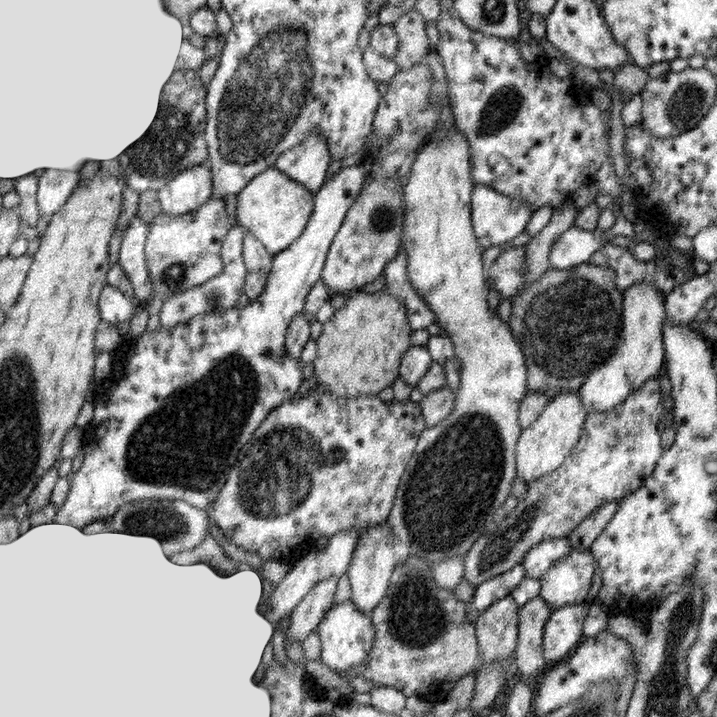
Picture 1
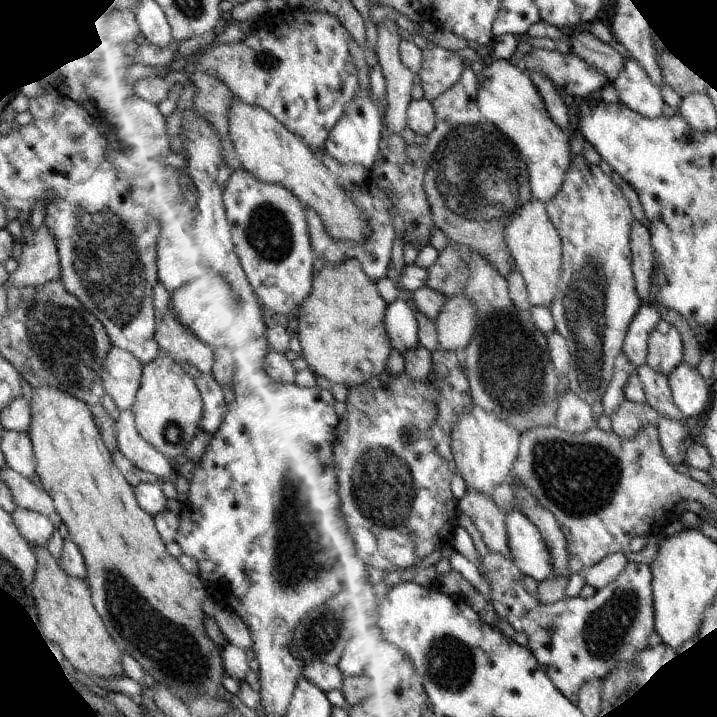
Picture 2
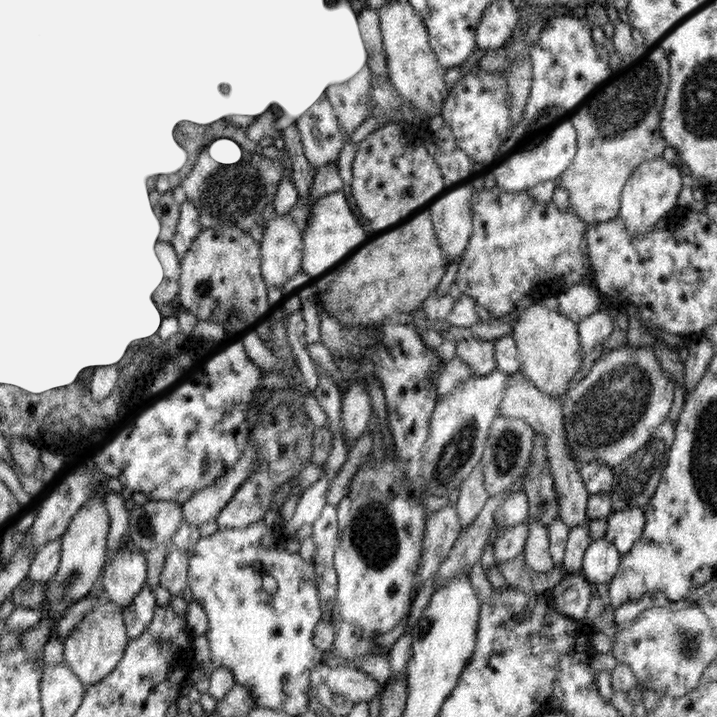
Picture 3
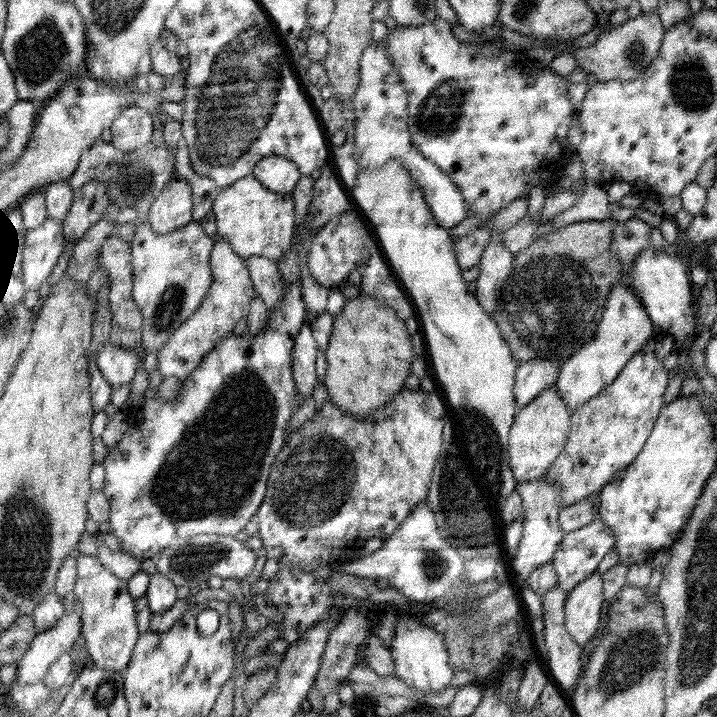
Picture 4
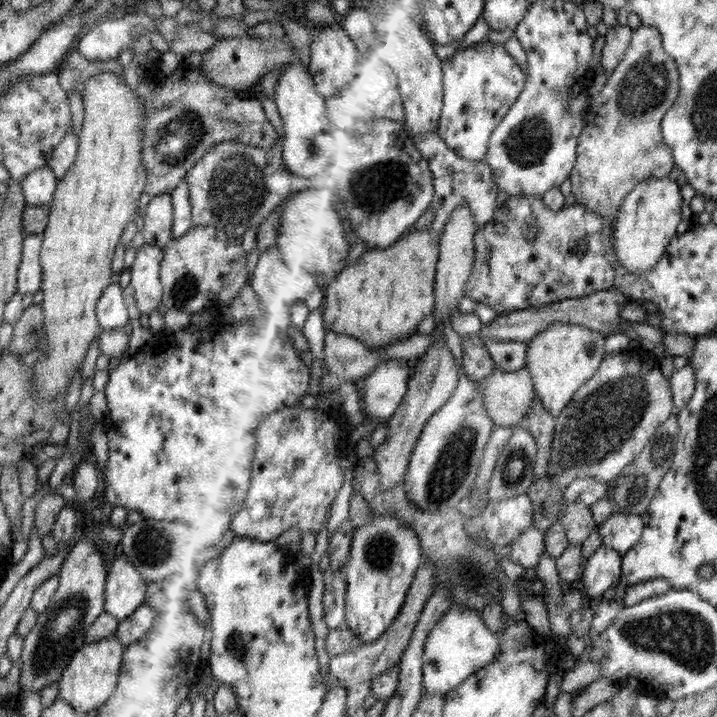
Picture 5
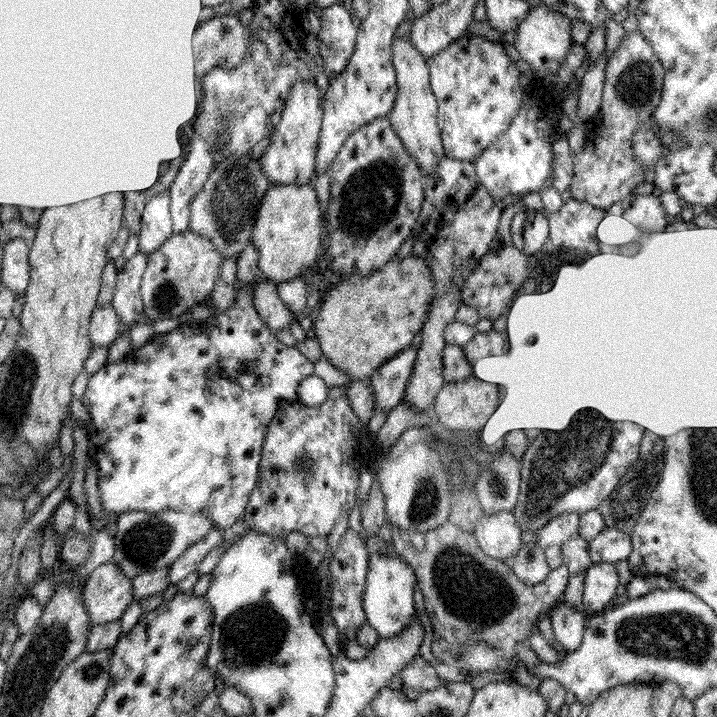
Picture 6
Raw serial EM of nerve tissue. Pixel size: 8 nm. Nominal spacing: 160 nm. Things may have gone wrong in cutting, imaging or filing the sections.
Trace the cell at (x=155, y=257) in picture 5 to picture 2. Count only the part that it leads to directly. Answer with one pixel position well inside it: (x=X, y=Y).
(x=132, y=444)

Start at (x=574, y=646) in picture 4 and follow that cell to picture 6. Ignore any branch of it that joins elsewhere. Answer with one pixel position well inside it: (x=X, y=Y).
(x=577, y=552)

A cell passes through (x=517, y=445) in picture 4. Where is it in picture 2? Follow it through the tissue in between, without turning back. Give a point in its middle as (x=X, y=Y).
(x=536, y=246)

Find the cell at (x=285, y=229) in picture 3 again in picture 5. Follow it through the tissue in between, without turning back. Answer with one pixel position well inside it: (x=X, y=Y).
(x=272, y=281)

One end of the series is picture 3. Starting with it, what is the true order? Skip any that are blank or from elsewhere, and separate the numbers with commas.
3, 5, 6, 2, 1, 4

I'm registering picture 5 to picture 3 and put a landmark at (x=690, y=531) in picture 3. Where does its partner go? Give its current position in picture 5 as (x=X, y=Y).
(x=694, y=529)

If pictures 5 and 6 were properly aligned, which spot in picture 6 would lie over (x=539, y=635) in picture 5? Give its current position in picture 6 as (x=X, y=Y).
(x=550, y=637)

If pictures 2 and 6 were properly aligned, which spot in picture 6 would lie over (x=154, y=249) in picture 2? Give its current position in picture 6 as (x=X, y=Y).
(x=268, y=133)

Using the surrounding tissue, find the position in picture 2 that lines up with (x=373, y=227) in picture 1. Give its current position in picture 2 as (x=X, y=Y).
(x=270, y=251)

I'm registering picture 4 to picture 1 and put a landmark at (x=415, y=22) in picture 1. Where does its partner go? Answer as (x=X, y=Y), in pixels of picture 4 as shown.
(x=349, y=19)

